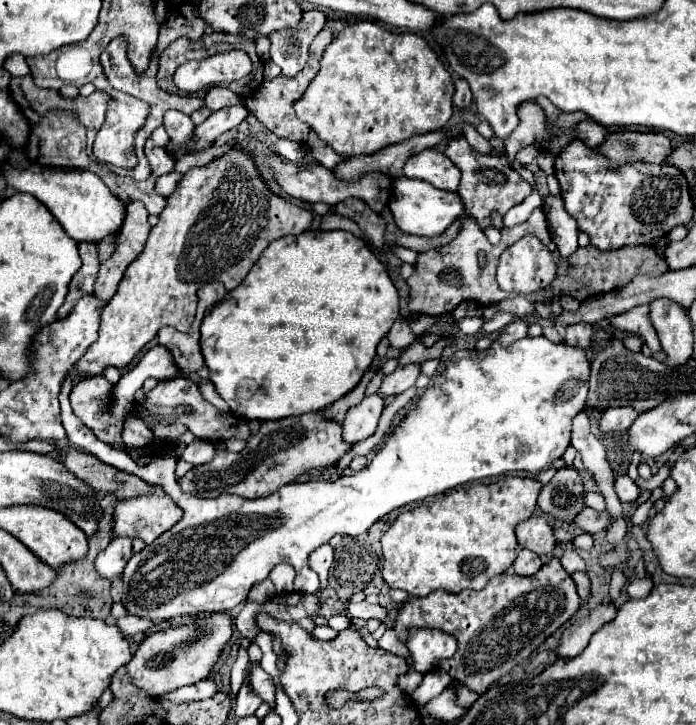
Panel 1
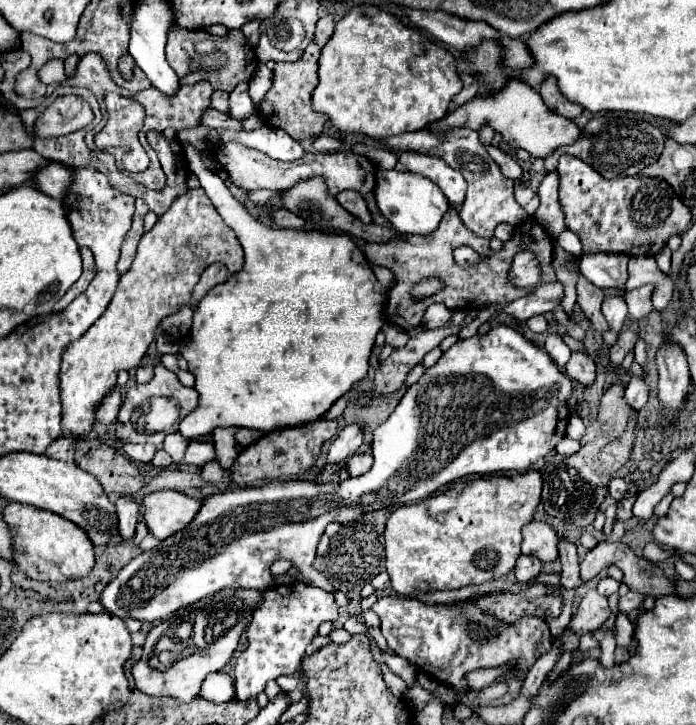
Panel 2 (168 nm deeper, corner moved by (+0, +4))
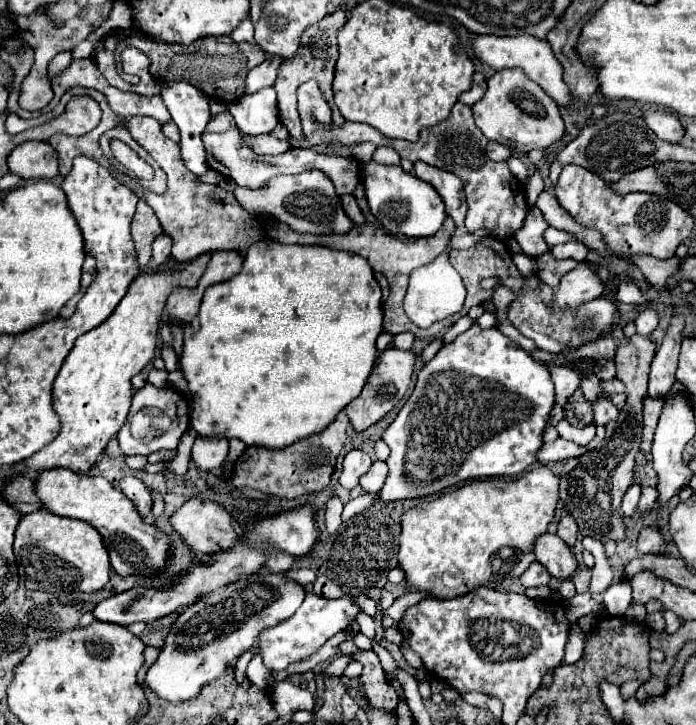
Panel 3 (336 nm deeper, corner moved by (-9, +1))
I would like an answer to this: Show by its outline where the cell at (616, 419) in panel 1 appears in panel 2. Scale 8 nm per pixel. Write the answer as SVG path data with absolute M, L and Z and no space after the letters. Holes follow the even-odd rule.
M632 378L624 390L624 400L628 406L632 406L634 410L640 410L646 400L648 400L648 386L644 380L640 378Z

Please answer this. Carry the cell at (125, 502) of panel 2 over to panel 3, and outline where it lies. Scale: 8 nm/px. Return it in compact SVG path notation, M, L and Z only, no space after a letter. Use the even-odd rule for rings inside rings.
M123 477L119 481L119 489L135 503L135 507L139 509L139 513L143 517L147 517L151 513L153 501L151 501L151 491L145 487L145 483L137 477Z

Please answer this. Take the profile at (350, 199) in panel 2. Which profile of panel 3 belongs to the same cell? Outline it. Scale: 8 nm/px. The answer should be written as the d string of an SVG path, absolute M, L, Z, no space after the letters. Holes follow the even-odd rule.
M343 195L343 197L341 197L341 205L343 205L347 217L349 217L355 225L357 225L357 223L359 223L359 225L365 223L365 217L363 217L363 213L361 213L361 209L359 209L359 205L357 205L357 201L355 201L353 195Z

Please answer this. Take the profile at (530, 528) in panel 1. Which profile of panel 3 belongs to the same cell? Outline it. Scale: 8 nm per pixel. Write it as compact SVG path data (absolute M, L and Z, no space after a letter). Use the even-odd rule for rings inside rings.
M545 533L535 541L535 557L555 579L571 579L579 567L573 549L559 537Z

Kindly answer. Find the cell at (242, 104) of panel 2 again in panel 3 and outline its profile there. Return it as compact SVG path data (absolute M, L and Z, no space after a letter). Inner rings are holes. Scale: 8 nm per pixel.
M275 55L273 59L265 59L261 65L251 69L251 73L247 75L247 81L245 81L245 93L255 93L257 89L263 89L265 85L273 85L281 63L283 63L283 57Z

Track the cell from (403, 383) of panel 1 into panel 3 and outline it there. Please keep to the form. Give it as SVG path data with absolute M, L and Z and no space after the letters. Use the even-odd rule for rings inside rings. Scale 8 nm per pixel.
M389 347L377 357L377 363L375 363L361 395L345 407L345 413L349 417L349 423L351 423L353 431L361 433L367 427L375 425L381 417L385 417L391 411L391 407L395 407L403 399L403 395L405 395L405 391L411 383L413 365L415 365L415 353L413 351L399 351L395 347Z

